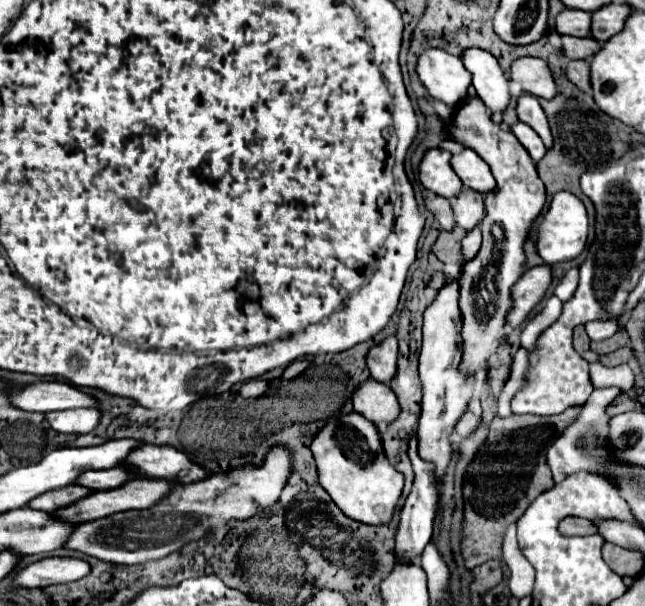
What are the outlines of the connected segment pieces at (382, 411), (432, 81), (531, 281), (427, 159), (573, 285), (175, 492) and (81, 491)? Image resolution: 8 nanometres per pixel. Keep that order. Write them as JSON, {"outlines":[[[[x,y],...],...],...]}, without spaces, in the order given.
{"outlines":[[[[373,378],[363,380],[355,388],[351,402],[353,402],[355,412],[363,414],[373,424],[391,422],[399,416],[399,402],[397,402],[393,390],[389,388],[389,384],[377,382]]],[[[429,48],[417,58],[417,74],[427,92],[451,108],[465,98],[471,86],[471,76],[461,58],[437,48]]],[[[535,266],[525,270],[525,274],[511,286],[511,308],[507,312],[505,324],[519,326],[535,304],[543,298],[545,290],[551,284],[551,268]]],[[[431,148],[425,152],[425,156],[419,164],[421,184],[427,190],[431,190],[443,198],[457,196],[457,192],[461,192],[461,188],[463,188],[459,176],[453,172],[449,160],[451,160],[451,154],[447,150]]],[[[579,268],[567,270],[565,276],[563,276],[563,280],[561,280],[561,282],[557,284],[557,288],[555,288],[555,296],[557,296],[559,300],[567,302],[567,300],[573,296],[573,292],[577,290],[577,280],[579,280]]],[[[277,446],[267,454],[265,464],[259,470],[239,468],[237,472],[229,472],[229,476],[209,476],[193,484],[175,484],[169,494],[151,508],[117,512],[101,520],[79,524],[71,530],[69,538],[63,542],[63,548],[113,564],[141,564],[163,558],[183,548],[189,540],[205,536],[211,526],[229,520],[247,520],[261,508],[277,502],[277,496],[289,476],[289,468],[289,452]]],[[[67,486],[59,490],[49,490],[29,502],[29,508],[35,510],[45,510],[45,512],[55,512],[57,508],[65,508],[65,504],[73,504],[73,500],[79,500],[81,496],[89,496],[91,492],[81,486]]]]}

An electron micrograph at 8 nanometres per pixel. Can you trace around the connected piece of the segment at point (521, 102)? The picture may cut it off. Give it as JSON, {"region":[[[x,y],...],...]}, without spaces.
{"region":[[[523,94],[517,98],[517,118],[525,124],[529,124],[543,140],[543,144],[549,148],[553,136],[551,136],[551,130],[549,130],[549,124],[547,124],[547,116],[543,112],[543,108],[539,106],[539,100],[531,94]]]}

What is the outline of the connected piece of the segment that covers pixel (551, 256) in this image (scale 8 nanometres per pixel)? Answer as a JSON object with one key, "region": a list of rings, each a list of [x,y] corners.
{"region":[[[557,192],[549,204],[547,214],[543,216],[543,220],[537,228],[537,254],[543,258],[545,264],[573,260],[585,248],[587,230],[589,230],[589,218],[587,218],[583,202],[577,196],[573,196],[571,192]]]}

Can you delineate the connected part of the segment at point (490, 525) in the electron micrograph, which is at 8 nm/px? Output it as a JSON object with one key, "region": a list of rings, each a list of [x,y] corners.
{"region":[[[567,408],[557,416],[495,416],[485,444],[477,450],[473,462],[463,478],[463,526],[461,526],[461,554],[465,568],[497,560],[501,556],[501,536],[505,528],[519,520],[521,510],[529,506],[529,492],[545,492],[555,486],[547,468],[547,448],[553,444],[555,434],[563,432],[581,408]]]}

